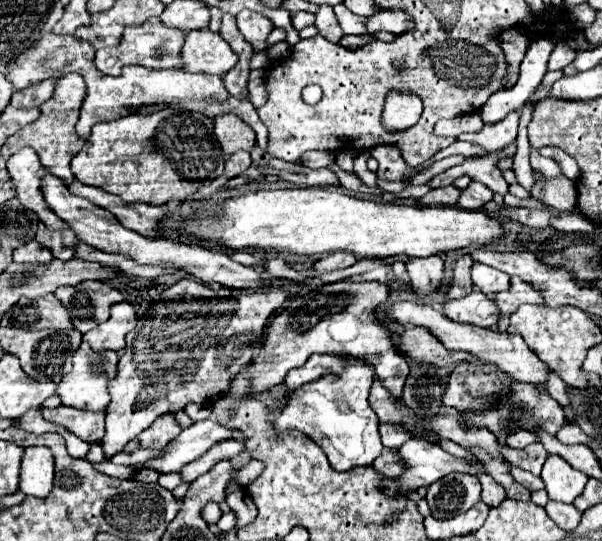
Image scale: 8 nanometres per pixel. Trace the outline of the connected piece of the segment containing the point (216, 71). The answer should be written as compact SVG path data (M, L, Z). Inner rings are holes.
M198 29L186 33L182 61L186 71L224 77L238 63L238 55L228 47L228 43L224 43L224 39L220 39L218 33L212 33L210 29Z

